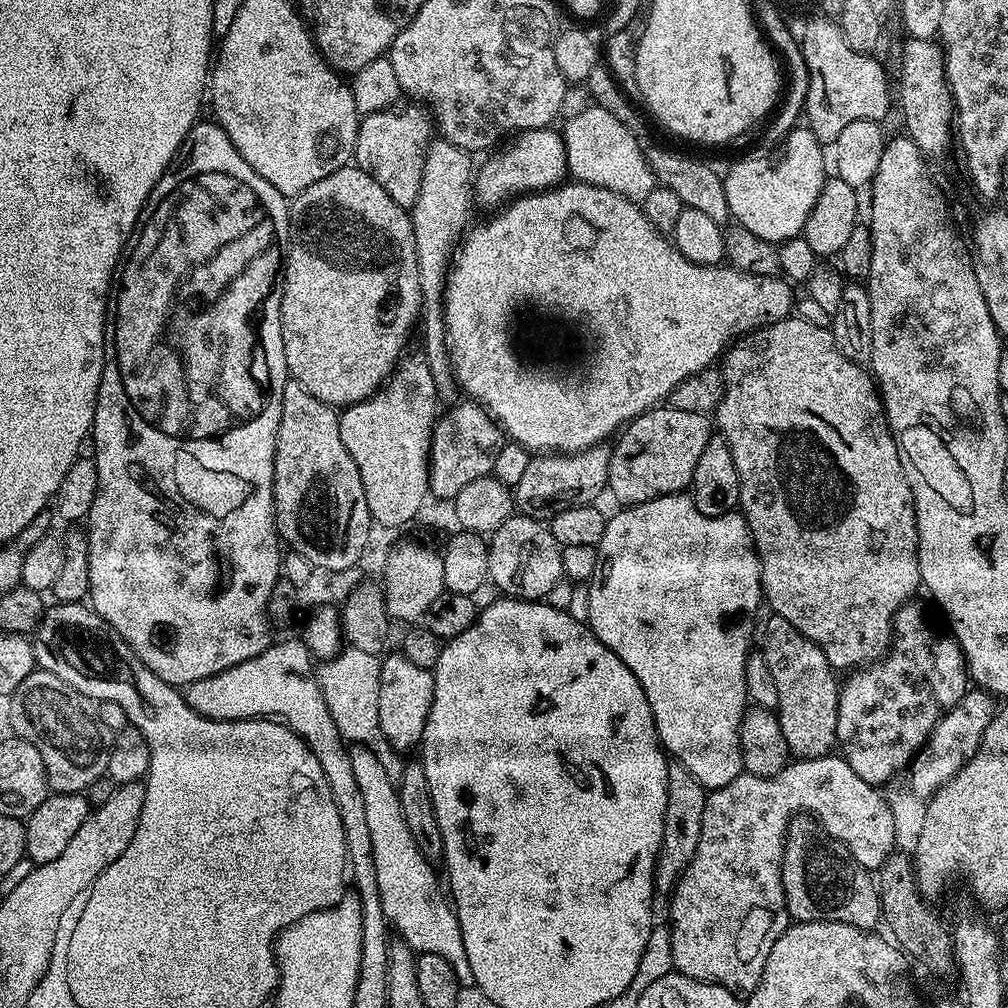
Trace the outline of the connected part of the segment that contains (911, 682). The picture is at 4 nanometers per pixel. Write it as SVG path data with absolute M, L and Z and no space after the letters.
M916 603L903 604L893 618L892 643L882 659L849 671L840 684L839 755L858 778L877 786L884 786L911 765L940 717L970 688L968 665L958 642Z

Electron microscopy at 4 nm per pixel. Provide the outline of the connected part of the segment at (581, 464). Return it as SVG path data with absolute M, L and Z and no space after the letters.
M604 446L587 448L585 452L533 455L522 479L514 485L514 504L519 515L548 522L554 515L553 510L592 504L595 496L600 491L603 493L608 483L609 455L609 449Z

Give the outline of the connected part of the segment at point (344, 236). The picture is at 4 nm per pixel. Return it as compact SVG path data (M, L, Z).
M345 166L334 170L334 174L326 174L326 178L322 178L322 182L314 182L314 186L310 186L306 190L302 190L302 194L298 194L291 201L288 209L288 246L284 253L284 285L282 292L278 297L278 308L280 306L280 332L278 328L278 340L280 336L280 344L284 347L283 367L287 368L289 377L295 383L301 384L310 394L314 394L314 398L318 398L322 402L331 404L337 410L343 410L352 404L357 404L363 400L368 400L380 388L384 387L389 376L396 370L396 365L400 363L405 355L406 347L404 343L408 340L408 331L412 327L417 327L420 319L420 308L424 305L424 295L422 294L422 286L420 285L420 271L418 270L418 250L414 246L414 230L412 229L412 217L409 209L398 206L398 202L394 202L394 198L390 198L390 194L386 194L386 190L382 190L382 186L378 186L378 182L374 182L374 178L370 178L370 174L366 174L362 169L355 166Z

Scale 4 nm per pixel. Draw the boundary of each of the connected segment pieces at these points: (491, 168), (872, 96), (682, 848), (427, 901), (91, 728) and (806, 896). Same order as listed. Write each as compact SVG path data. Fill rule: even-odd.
M549 126L547 128L532 128L529 132L521 132L511 141L511 143L513 142L512 148L498 153L497 156L490 157L481 168L479 165L474 176L475 203L477 200L482 207L492 208L488 210L496 210L505 202L511 201L521 194L543 192L545 188L555 188L557 184L561 183L568 171L568 163L566 162L563 135L557 129L555 132L554 129L555 127Z
M820 14L812 18L810 26L802 32L802 47L804 50L804 61L808 71L808 102L806 105L806 124L825 146L835 145L838 134L842 134L845 126L850 122L859 120L883 121L883 116L894 108L894 92L888 89L888 76L884 68L872 54L865 54L854 50L850 42L842 34L839 23L835 19L828 19Z
M672 762L666 774L666 814L662 822L662 842L660 853L656 856L656 873L652 883L657 893L670 894L676 889L676 883L690 866L698 850L698 838L702 834L702 810L708 801L706 789L700 785L698 778L686 770L686 766Z
M365 744L351 745L348 753L366 809L370 846L374 850L374 874L378 878L378 898L391 931L399 939L405 940L417 954L425 952L446 958L446 962L454 966L454 974L460 985L471 985L472 971L466 958L466 946L462 942L456 909L450 903L442 884L440 889L436 881L433 861L424 857L422 850L418 850L406 826L397 781L386 774L386 766L378 762L376 755Z
M37 670L12 692L7 704L9 726L42 756L52 792L83 793L94 778L107 773L114 732L98 718L97 701L74 690L62 678Z
M807 814L793 816L788 824L782 854L782 886L784 887L784 906L788 909L788 915L793 921L837 920L843 924L853 924L856 928L868 930L873 927L872 923L875 920L881 919L880 893L873 873L862 867L842 842L828 835L819 823Z

